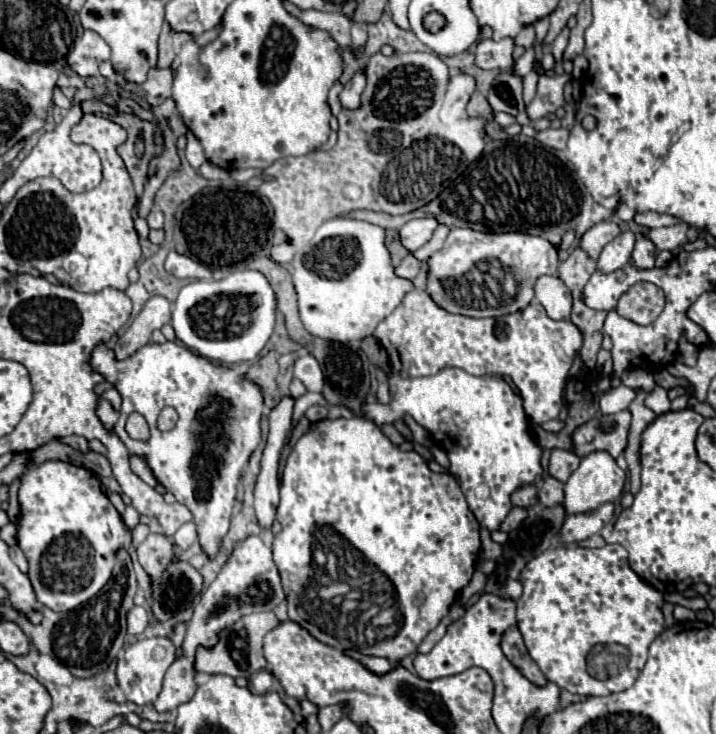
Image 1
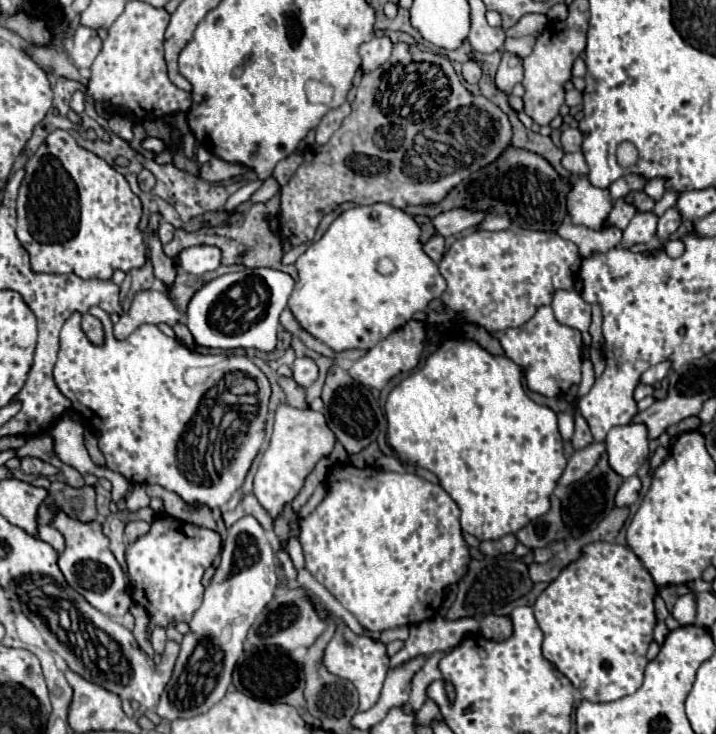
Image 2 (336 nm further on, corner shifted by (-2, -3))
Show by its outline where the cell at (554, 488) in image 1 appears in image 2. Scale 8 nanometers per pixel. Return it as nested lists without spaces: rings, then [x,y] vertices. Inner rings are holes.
[[[590,444],[584,450],[574,452],[570,456],[568,466],[566,466],[564,474],[560,476],[558,484],[560,486],[570,486],[572,482],[578,482],[580,478],[584,478],[584,474],[588,474],[594,468],[594,464],[598,462],[602,450],[604,450],[604,444]]]

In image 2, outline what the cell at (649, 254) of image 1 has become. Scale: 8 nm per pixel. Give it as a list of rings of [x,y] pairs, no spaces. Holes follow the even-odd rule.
[[[668,208],[666,214],[658,218],[658,230],[656,230],[658,242],[664,244],[678,230],[680,224],[682,224],[682,220],[680,220],[680,214],[676,212],[676,208]]]

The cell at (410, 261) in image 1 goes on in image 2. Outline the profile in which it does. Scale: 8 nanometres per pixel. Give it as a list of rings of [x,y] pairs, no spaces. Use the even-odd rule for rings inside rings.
[[[432,236],[426,244],[424,244],[424,252],[434,260],[440,262],[442,254],[444,254],[444,238],[442,236]]]

